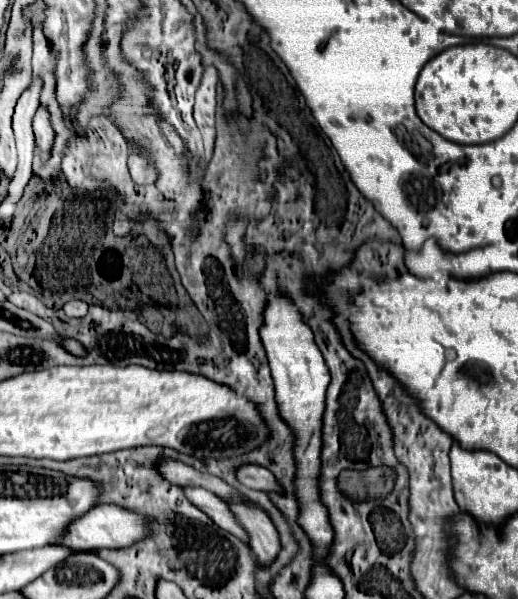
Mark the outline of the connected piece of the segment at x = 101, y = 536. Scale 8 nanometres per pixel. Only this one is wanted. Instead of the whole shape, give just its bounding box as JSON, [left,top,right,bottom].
[57,505,147,551]

